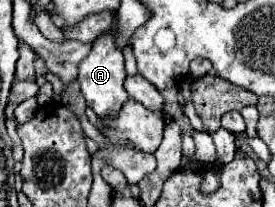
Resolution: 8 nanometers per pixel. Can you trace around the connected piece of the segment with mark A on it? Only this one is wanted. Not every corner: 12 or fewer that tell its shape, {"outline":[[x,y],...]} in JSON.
{"outline":[[112,33],[92,41],[78,83],[98,117],[128,99],[122,49]]}

